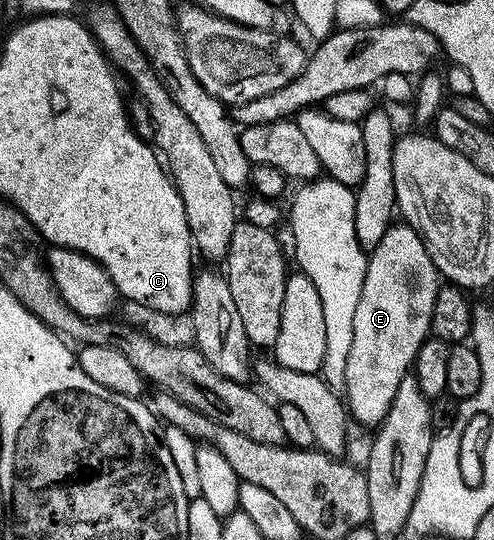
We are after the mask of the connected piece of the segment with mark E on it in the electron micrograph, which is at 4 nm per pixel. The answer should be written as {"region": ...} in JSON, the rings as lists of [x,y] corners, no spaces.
{"region":[[[403,221],[393,222],[386,229],[382,241],[378,242],[368,255],[366,281],[362,281],[362,297],[358,297],[358,309],[354,309],[354,342],[350,344],[350,357],[346,359],[343,394],[351,418],[364,427],[379,428],[383,423],[398,385],[413,370],[418,349],[429,338],[431,317],[435,301],[442,290],[442,278],[439,269],[431,259],[431,253],[424,239]]]}

